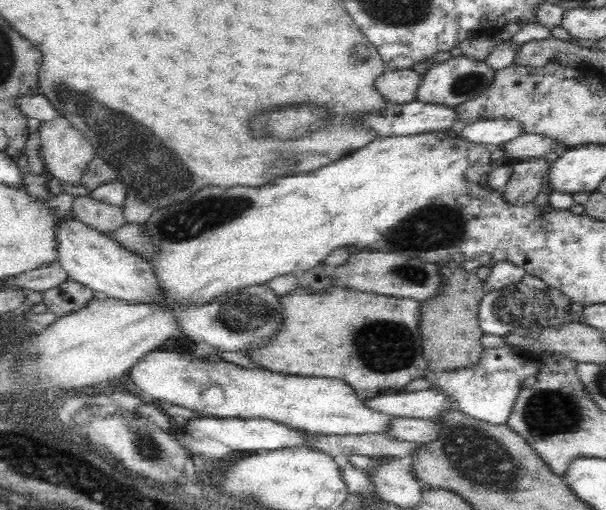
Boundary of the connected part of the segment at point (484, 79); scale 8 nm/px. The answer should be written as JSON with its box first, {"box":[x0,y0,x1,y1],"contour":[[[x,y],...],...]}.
{"box":[416,55,496,107],"contour":[[[463,55],[451,57],[442,63],[434,63],[423,75],[419,84],[416,100],[423,103],[435,103],[456,107],[474,97],[484,95],[491,83],[494,82],[496,71],[480,59],[471,59]]]}

